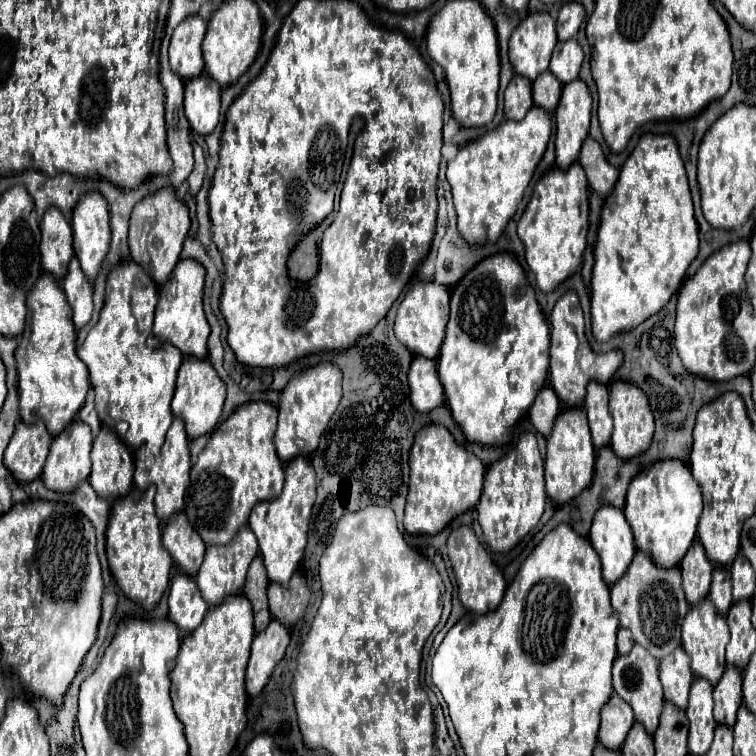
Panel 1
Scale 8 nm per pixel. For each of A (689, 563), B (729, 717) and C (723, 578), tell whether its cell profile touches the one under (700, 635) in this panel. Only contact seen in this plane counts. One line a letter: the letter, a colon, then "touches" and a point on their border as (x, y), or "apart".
A: touches (699, 602)
B: touches (721, 677)
C: touches (714, 607)

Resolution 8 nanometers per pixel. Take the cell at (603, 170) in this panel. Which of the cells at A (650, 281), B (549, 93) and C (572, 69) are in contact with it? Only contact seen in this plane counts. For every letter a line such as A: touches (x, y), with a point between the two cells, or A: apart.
A: touches (615, 184)
B: apart
C: apart

